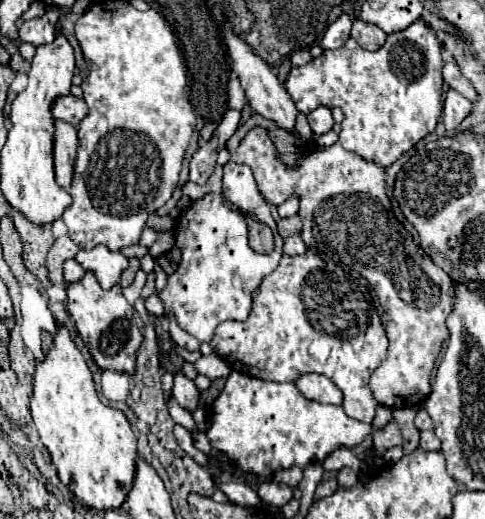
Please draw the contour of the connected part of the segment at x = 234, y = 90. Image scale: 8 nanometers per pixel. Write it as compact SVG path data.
M235 77L235 79L229 81L229 103L227 103L227 105L229 105L229 109L237 109L237 111L241 111L245 103L247 103L245 93L243 93L243 89L241 89L239 79Z

